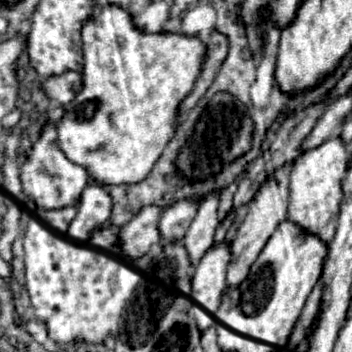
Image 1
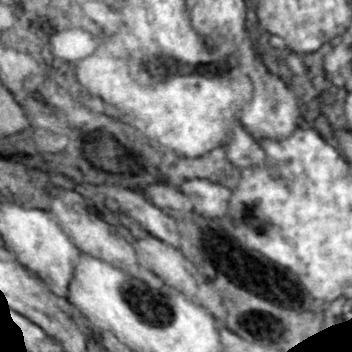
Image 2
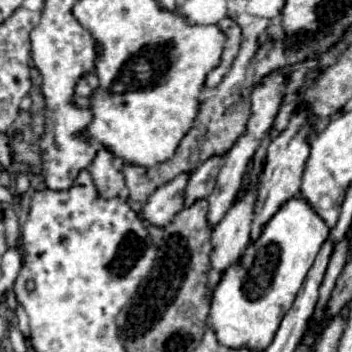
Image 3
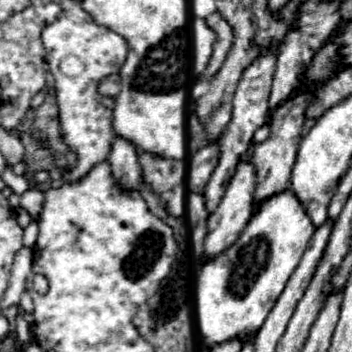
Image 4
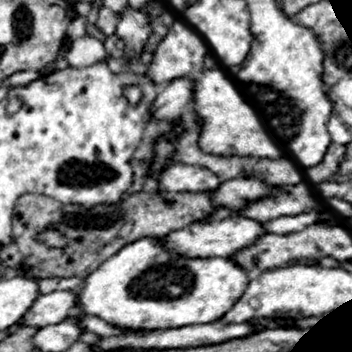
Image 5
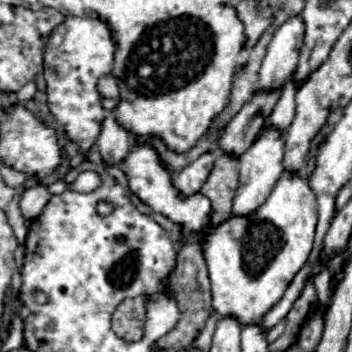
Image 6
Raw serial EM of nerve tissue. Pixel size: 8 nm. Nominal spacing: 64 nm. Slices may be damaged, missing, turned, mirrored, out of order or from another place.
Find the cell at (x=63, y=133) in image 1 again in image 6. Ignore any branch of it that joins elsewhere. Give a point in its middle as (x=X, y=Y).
(x=177, y=48)

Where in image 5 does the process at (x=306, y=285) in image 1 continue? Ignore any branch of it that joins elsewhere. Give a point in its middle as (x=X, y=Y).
(x=141, y=287)

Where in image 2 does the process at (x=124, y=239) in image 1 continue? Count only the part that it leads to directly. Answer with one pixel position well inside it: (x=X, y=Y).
(x=208, y=200)

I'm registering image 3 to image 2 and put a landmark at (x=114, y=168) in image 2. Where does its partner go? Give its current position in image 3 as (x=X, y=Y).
(x=226, y=140)

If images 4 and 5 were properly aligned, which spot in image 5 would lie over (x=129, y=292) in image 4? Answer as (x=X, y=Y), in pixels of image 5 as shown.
(x=47, y=179)

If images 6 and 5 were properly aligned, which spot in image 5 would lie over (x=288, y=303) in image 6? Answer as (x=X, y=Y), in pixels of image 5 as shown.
(x=135, y=332)

